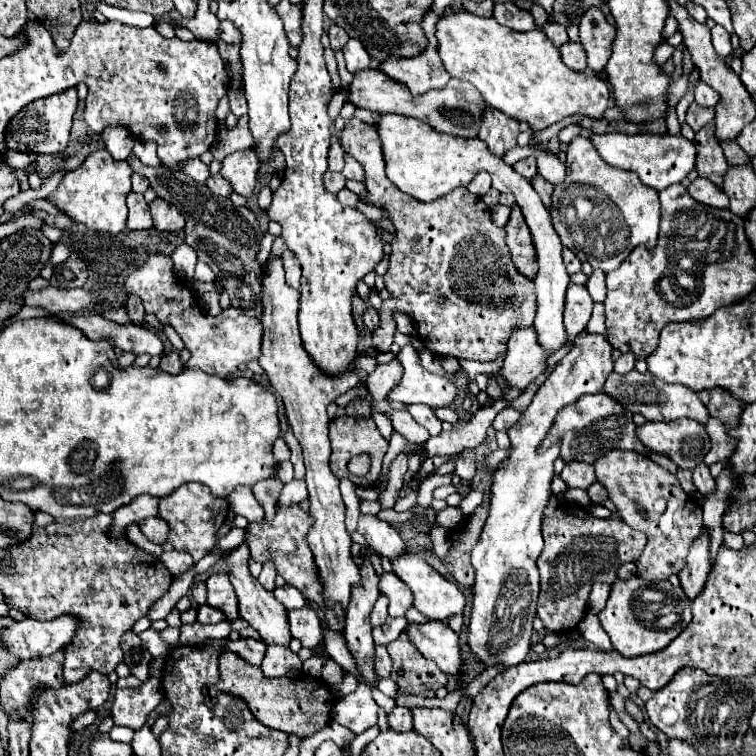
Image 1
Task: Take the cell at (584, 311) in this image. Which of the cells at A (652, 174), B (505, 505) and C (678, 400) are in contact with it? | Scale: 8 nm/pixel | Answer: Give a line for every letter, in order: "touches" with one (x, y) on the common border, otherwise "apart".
A: apart
B: touches (578, 333)
C: apart

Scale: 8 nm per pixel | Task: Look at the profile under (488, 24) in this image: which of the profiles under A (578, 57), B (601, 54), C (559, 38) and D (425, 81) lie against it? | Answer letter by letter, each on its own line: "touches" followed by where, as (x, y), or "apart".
A: touches (567, 65)
B: touches (594, 71)
C: touches (548, 38)
D: touches (437, 49)

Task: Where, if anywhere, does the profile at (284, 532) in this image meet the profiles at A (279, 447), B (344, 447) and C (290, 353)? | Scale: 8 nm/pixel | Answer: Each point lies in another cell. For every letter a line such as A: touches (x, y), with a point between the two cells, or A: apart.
A: apart
B: apart
C: touches (316, 568)

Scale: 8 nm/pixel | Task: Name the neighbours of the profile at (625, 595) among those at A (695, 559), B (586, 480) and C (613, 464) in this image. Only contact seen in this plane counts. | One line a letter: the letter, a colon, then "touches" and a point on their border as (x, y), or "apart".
A: touches (685, 593)
B: apart
C: touches (650, 581)

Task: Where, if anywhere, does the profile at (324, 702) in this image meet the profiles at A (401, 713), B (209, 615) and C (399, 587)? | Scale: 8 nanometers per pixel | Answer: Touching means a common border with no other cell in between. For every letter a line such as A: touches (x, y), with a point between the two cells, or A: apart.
A: apart
B: apart
C: apart

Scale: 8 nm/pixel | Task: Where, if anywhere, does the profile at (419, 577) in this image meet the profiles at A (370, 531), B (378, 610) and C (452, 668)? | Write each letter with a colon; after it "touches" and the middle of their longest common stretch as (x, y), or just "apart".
A: touches (398, 556)
B: apart
C: touches (437, 620)

